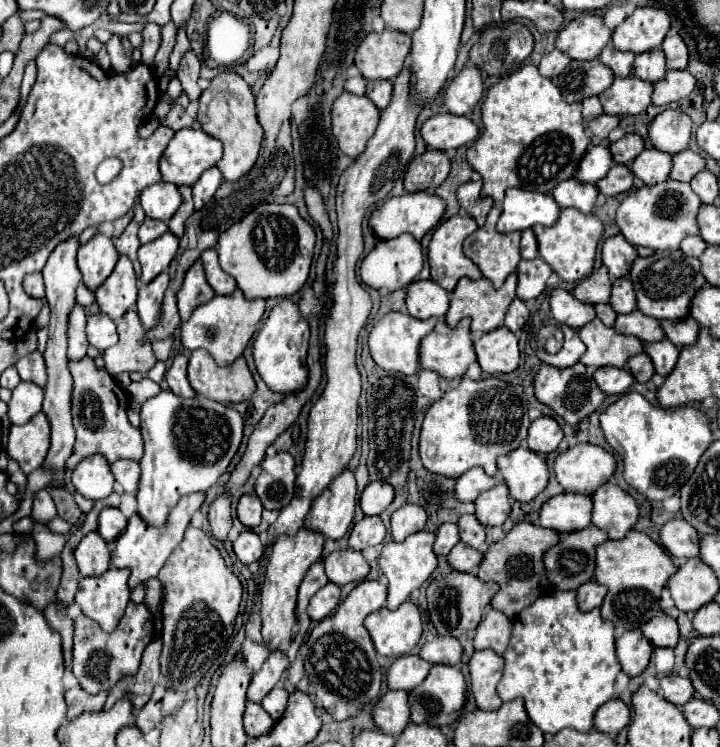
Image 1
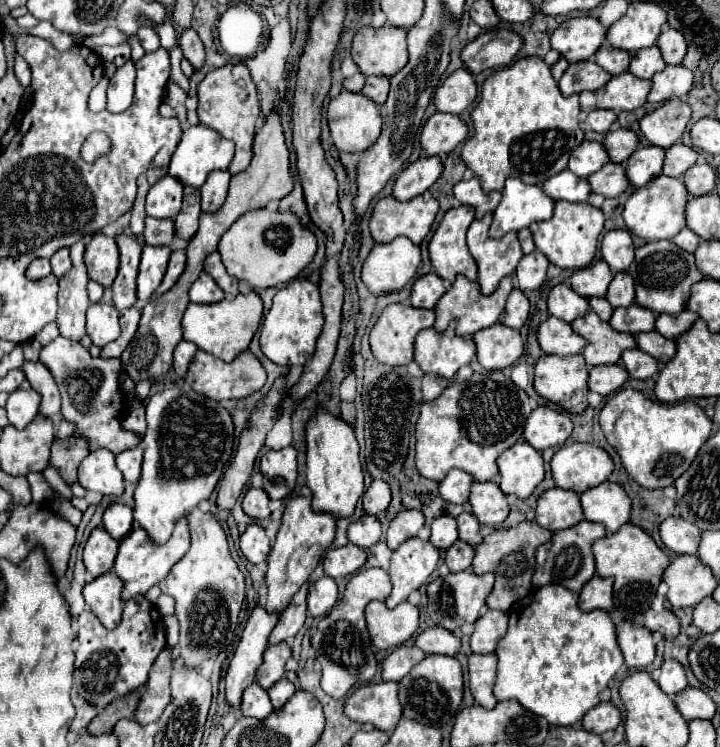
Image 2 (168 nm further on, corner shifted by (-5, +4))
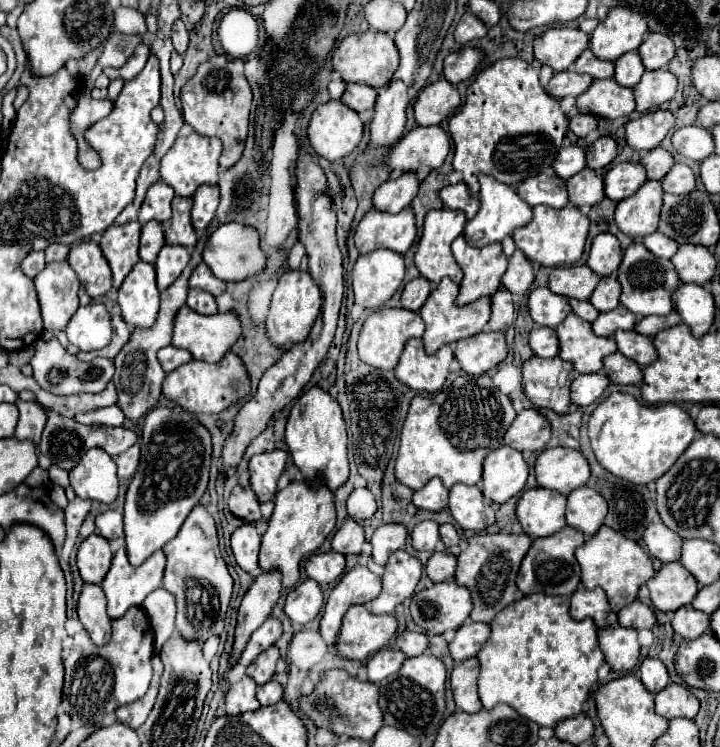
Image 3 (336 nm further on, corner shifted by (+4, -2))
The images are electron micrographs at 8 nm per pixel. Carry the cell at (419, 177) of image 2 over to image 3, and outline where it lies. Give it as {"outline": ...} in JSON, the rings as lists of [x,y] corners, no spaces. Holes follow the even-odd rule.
{"outline":[[[402,173],[396,179],[388,179],[374,191],[374,207],[388,213],[400,213],[404,207],[412,203],[416,191],[420,189],[420,181],[416,173]]]}

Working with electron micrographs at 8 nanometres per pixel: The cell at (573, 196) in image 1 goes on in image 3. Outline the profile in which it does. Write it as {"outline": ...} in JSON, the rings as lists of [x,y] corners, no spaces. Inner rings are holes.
{"outline":[[[546,173],[528,177],[524,183],[520,183],[518,195],[532,207],[548,205],[552,209],[560,209],[570,203],[566,181],[556,175],[546,175]]]}

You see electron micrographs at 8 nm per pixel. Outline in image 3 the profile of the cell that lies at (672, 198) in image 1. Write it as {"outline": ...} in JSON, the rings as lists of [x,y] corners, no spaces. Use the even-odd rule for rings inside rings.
{"outline":[[[646,181],[634,195],[628,199],[622,199],[616,207],[616,225],[624,235],[630,235],[634,239],[644,239],[644,235],[652,235],[658,231],[660,211],[662,211],[662,183],[660,181]]]}

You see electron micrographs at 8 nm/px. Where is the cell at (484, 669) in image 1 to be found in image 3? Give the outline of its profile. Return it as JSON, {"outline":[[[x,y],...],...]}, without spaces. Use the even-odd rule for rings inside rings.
{"outline":[[[472,657],[462,663],[456,663],[450,677],[450,689],[454,701],[466,713],[476,713],[482,709],[478,697],[478,673],[480,673],[480,663],[476,657]]]}

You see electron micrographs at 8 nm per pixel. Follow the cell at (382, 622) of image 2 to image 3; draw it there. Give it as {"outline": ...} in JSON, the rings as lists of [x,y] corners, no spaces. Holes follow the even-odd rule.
{"outline":[[[354,605],[344,615],[338,651],[342,657],[366,661],[390,643],[396,629],[398,621],[394,615],[374,615],[364,605]]]}

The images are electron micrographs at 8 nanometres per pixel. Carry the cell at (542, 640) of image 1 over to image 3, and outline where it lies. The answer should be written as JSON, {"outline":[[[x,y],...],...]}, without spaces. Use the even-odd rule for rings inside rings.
{"outline":[[[532,593],[508,605],[492,619],[492,635],[478,653],[478,661],[482,667],[478,677],[478,693],[484,709],[492,709],[498,703],[506,703],[516,713],[524,715],[526,719],[532,719],[540,727],[556,727],[556,723],[582,713],[582,705],[586,703],[590,689],[598,679],[596,673],[604,665],[604,655],[600,651],[598,631],[592,619],[576,621],[570,617],[568,609],[568,597]]]}

